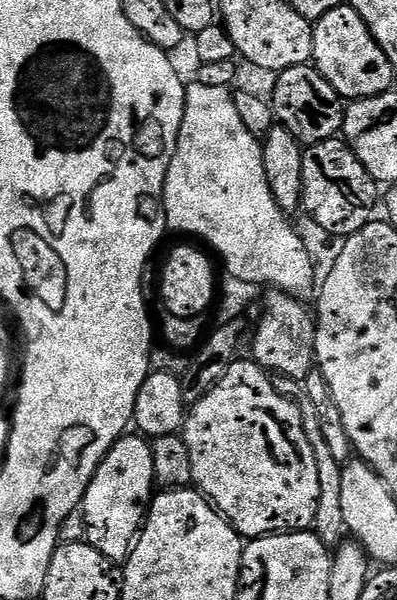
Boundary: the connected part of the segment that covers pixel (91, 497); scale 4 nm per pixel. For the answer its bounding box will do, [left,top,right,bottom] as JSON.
[81,434,157,565]

